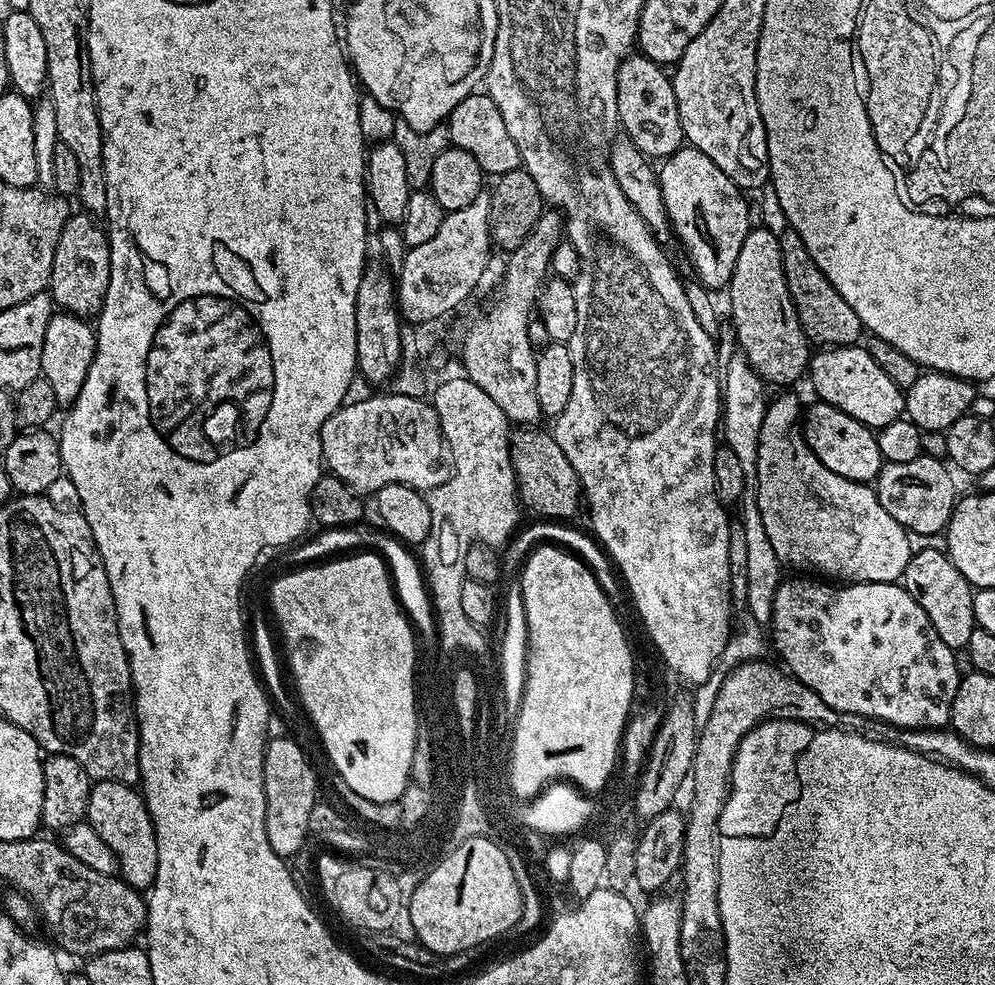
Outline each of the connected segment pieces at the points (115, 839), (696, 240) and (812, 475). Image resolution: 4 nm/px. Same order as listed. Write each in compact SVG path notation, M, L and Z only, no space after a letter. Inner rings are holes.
M109 780L95 781L88 795L86 823L113 851L119 875L125 883L137 890L152 887L158 870L158 842L154 838L154 826L144 797L133 785Z
M680 148L661 164L664 165L659 165L658 175L664 209L675 239L680 239L680 244L684 247L693 270L696 271L695 279L708 290L727 289L734 274L734 266L738 262L738 250L742 250L742 242L746 242L746 234L750 231L745 193L733 180L726 178L726 174L722 174L722 170L718 170L718 166L714 166L714 162L710 162L710 158L706 158L706 154L702 154L702 150L697 148Z
M792 390L785 396L780 396L776 401L769 403L765 410L765 417L762 419L762 430L758 439L757 452L757 504L758 510L761 511L762 524L766 528L766 535L774 548L774 553L780 560L781 565L792 568L809 568L809 573L815 574L820 578L827 578L832 582L847 582L850 584L894 584L903 577L906 570L906 562L910 562L912 551L910 542L907 541L909 532L905 530L890 514L886 514L886 509L882 507L882 502L878 502L875 487L871 483L863 484L850 478L842 478L842 474L834 474L834 470L826 470L822 462L810 450L810 446L804 441L804 433L801 428L802 424L802 404L800 400L792 393Z

